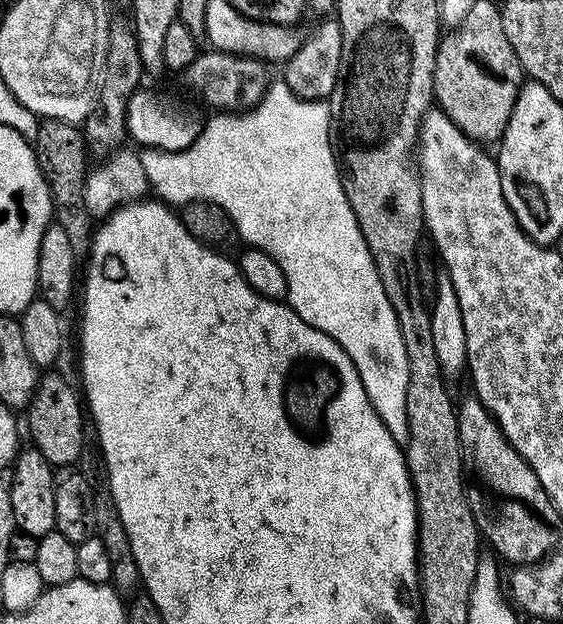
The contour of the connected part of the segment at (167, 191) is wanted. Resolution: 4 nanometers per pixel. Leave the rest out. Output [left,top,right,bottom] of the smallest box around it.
[140,80,409,444]

